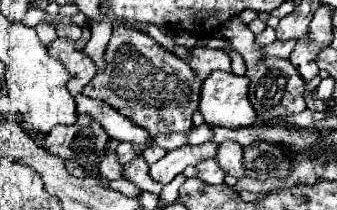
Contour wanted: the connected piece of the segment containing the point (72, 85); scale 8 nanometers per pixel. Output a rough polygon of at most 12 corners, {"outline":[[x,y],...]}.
{"outline":[[72,41],[52,43],[50,55],[72,77],[70,95],[78,95],[96,75],[94,61]]}

